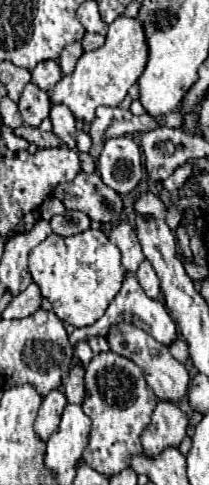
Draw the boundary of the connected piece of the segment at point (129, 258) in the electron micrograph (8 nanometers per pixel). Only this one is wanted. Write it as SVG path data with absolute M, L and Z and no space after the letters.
M121 223L117 227L113 227L111 235L109 235L111 243L115 243L123 255L123 267L127 273L135 273L135 269L139 269L141 261L145 259L143 257L143 251L141 251L141 245L137 241L137 235L135 231L131 229L129 223Z

